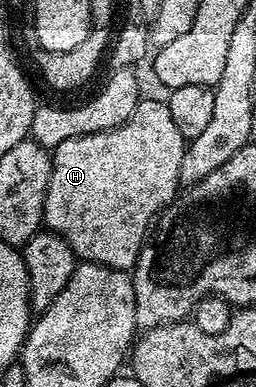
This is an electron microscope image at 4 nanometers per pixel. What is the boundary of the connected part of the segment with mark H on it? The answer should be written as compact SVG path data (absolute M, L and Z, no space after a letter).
M140 100L127 122L115 129L65 139L65 143L51 153L51 178L45 195L43 225L67 240L67 245L80 262L107 265L110 269L134 270L153 222L176 200L175 189L180 188L179 172L184 148L181 131L177 131L173 115L169 115L169 107L162 100Z

